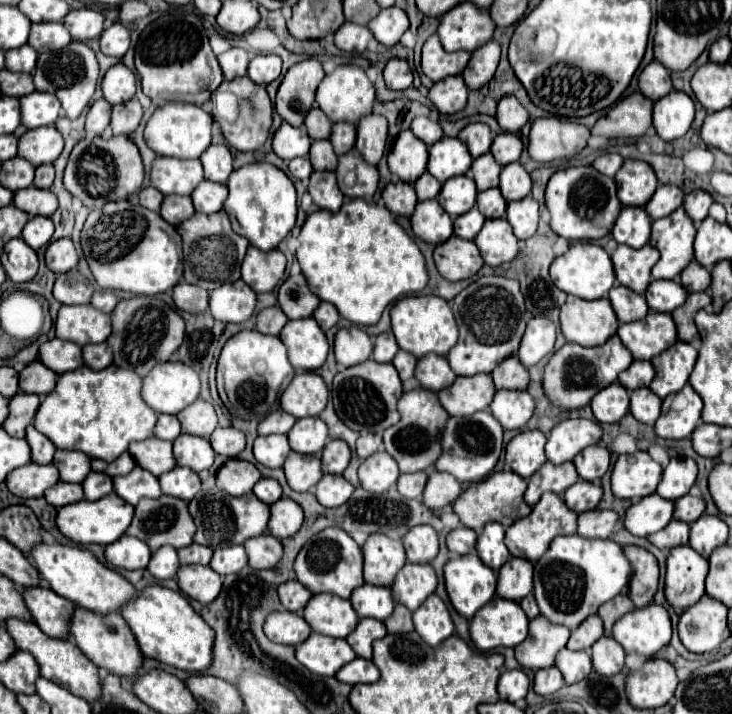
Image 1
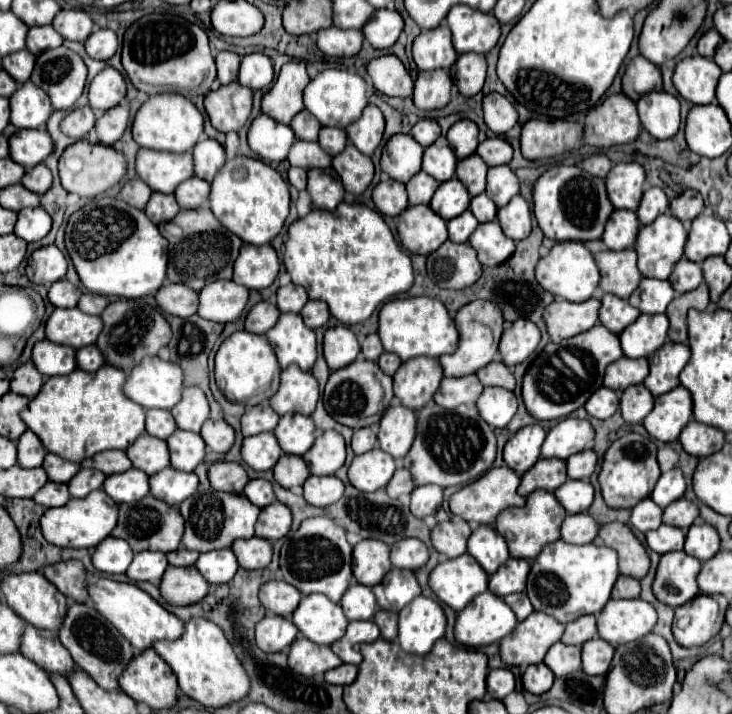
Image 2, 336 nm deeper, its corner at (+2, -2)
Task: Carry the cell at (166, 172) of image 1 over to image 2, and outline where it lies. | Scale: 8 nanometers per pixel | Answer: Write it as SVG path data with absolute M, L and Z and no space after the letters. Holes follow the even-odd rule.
M138 149L136 173L152 191L174 193L174 189L194 175L192 151L168 153L154 149Z

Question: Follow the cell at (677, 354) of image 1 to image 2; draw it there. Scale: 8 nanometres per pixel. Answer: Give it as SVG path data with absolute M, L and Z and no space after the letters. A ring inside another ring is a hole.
M664 343L656 353L648 357L650 373L644 379L644 387L658 397L660 393L668 393L680 385L678 373L690 359L690 347L682 343Z

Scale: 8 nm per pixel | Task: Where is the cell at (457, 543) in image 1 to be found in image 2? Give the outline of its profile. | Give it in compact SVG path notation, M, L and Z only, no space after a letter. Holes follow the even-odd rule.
M464 519L436 523L430 529L430 541L434 549L444 553L448 559L460 557L466 551L468 537L470 537L470 527Z

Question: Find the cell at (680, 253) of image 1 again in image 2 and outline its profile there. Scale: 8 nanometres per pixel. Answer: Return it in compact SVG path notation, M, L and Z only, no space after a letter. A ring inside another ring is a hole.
M660 215L650 225L642 225L636 237L638 269L644 277L668 279L680 261L686 243L684 225L672 215Z

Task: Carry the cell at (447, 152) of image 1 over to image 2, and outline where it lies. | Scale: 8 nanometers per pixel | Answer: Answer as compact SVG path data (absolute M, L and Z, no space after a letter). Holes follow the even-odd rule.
M436 141L430 147L424 149L424 161L422 161L422 171L432 175L436 181L448 181L454 177L456 169L456 155L448 147L446 141Z

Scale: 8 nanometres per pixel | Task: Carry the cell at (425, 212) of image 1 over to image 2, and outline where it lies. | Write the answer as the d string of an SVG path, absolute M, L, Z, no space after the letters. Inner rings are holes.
M414 205L398 215L398 237L402 245L416 255L430 255L446 239L446 221L428 205Z

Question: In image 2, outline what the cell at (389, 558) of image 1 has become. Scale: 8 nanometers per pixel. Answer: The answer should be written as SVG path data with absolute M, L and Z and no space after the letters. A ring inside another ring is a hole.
M372 539L360 541L352 551L352 561L354 561L352 573L356 581L368 587L378 585L384 573L392 569L390 547L384 545L382 541L372 541Z

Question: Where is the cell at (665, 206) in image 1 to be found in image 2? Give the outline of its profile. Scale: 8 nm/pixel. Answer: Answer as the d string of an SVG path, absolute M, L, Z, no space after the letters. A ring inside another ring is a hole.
M648 187L644 191L644 197L640 201L640 207L638 207L636 215L638 215L638 219L640 219L642 225L648 225L658 215L668 213L668 205L670 205L670 201L668 201L666 193L660 187Z

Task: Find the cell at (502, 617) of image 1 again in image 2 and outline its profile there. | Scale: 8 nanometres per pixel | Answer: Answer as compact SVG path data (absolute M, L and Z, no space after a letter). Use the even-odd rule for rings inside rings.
M484 591L474 597L456 617L454 637L466 647L498 643L516 625L512 609L494 593Z

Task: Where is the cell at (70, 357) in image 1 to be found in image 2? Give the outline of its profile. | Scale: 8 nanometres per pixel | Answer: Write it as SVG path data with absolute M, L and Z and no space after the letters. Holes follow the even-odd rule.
M44 339L34 345L32 361L44 377L68 375L76 369L76 349Z

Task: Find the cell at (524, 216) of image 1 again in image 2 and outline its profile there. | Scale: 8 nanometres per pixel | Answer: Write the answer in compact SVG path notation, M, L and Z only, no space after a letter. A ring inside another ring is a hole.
M516 195L510 199L508 205L498 209L498 221L506 237L520 241L528 237L532 229L532 215L530 215L530 205L524 201L522 195Z

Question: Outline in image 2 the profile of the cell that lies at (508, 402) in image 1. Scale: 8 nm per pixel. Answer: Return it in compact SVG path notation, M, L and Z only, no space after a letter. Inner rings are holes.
M484 387L478 397L478 413L490 427L506 427L516 413L518 401L512 391L500 387Z

